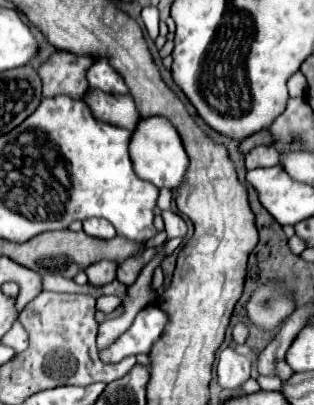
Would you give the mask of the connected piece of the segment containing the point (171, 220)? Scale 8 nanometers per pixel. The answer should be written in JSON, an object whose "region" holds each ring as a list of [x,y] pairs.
{"region":[[[162,212],[162,218],[164,218],[164,224],[166,224],[166,236],[168,240],[172,238],[184,238],[186,236],[186,222],[182,220],[180,214],[176,212]]]}

